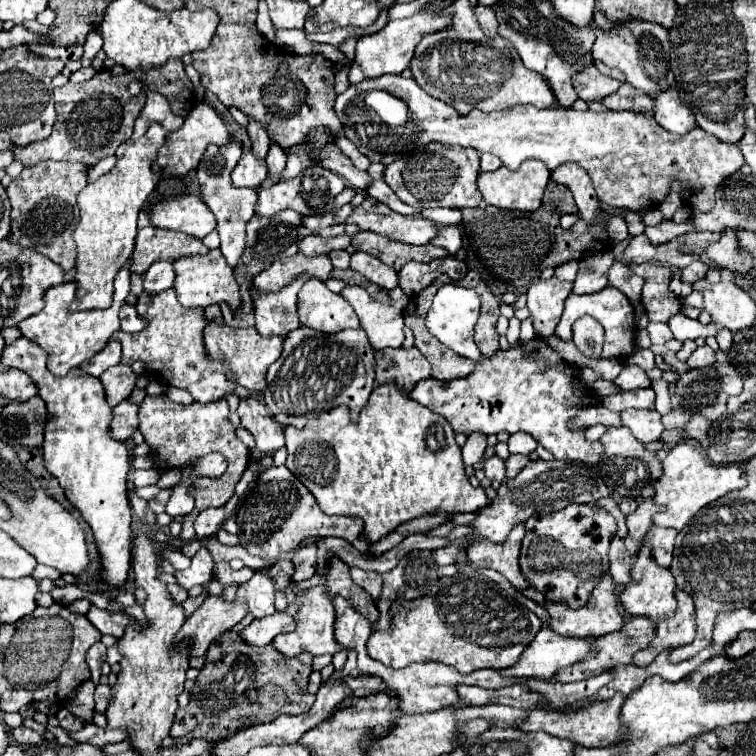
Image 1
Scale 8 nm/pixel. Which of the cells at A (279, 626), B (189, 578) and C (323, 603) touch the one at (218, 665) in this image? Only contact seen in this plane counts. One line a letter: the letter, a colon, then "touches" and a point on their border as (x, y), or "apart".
A: touches (251, 644)
B: apart
C: touches (293, 656)

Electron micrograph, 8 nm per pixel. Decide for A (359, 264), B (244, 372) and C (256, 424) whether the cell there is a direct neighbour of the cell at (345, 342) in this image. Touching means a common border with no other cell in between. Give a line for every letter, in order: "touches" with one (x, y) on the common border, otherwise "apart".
A: apart
B: touches (272, 364)
C: touches (270, 413)

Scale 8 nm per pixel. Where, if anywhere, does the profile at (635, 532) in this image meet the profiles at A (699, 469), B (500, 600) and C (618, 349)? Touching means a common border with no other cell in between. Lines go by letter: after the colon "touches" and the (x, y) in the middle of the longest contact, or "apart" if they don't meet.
A: touches (655, 512)
B: apart
C: apart

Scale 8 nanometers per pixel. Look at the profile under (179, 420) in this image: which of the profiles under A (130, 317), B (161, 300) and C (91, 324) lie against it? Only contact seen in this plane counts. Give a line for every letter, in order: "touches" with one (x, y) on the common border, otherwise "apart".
A: apart
B: touches (208, 401)
C: apart

